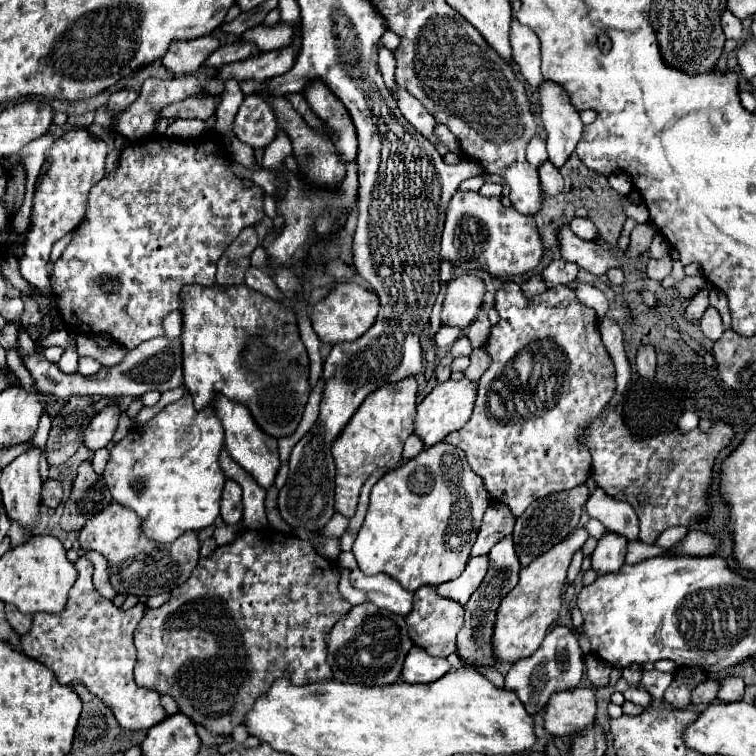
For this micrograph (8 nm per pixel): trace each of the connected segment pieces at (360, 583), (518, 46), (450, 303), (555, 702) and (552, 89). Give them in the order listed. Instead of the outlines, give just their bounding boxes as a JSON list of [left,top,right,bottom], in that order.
[[351,570,413,616],[509,20,543,86],[441,274,485,328],[545,688,597,736],[537,80,583,168]]

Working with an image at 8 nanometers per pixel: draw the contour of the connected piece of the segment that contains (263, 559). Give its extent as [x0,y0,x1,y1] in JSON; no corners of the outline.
[135,530,351,736]

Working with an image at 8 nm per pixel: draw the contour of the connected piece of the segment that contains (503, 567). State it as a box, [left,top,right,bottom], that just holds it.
[457,536,519,666]

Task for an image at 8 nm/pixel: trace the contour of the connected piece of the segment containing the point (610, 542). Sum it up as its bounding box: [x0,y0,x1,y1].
[591,532,627,574]

